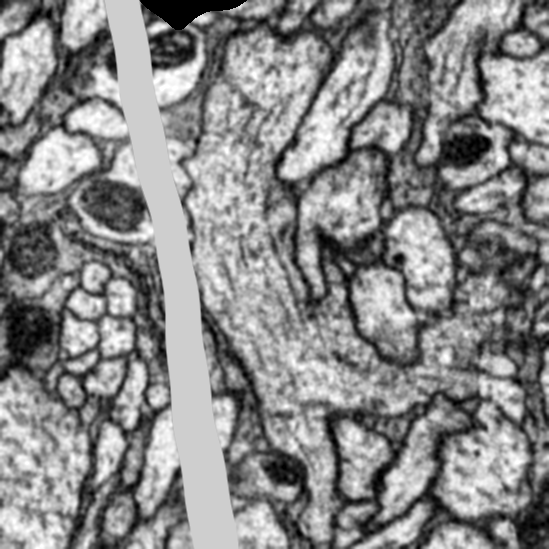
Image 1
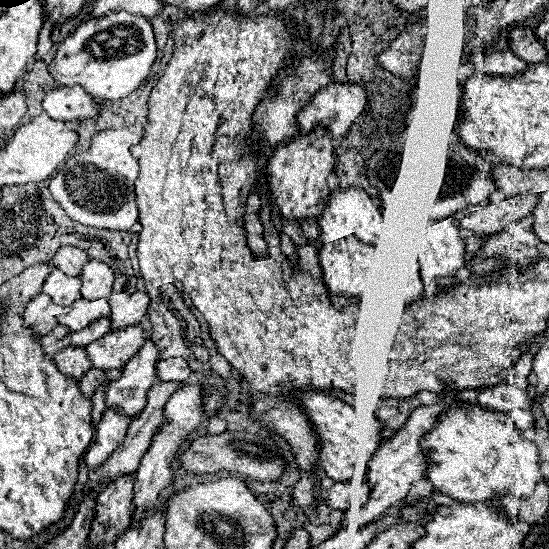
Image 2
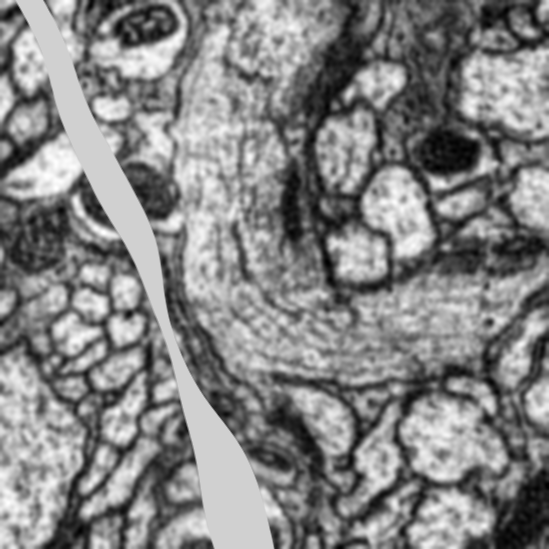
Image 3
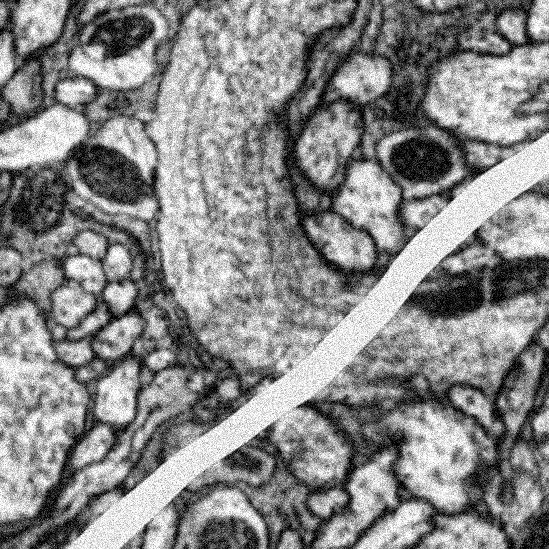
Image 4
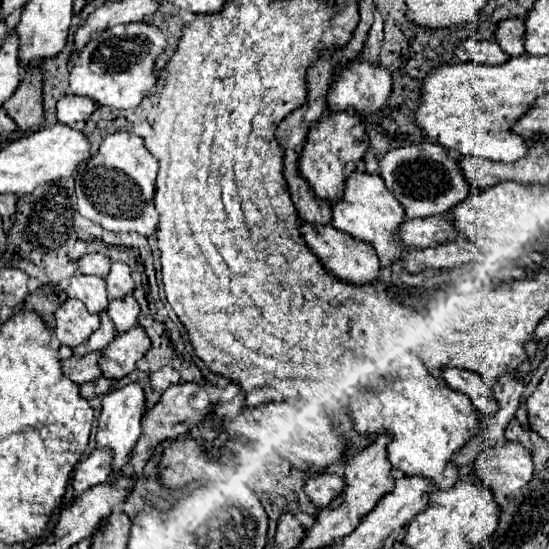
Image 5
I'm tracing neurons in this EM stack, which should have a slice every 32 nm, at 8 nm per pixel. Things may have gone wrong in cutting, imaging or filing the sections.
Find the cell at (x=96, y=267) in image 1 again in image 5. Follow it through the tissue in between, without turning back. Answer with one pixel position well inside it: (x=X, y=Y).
(x=92, y=264)

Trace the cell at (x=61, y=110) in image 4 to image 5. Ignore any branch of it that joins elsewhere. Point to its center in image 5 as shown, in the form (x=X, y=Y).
(x=52, y=154)

